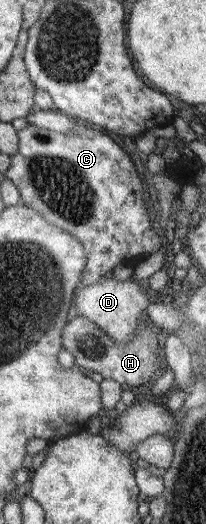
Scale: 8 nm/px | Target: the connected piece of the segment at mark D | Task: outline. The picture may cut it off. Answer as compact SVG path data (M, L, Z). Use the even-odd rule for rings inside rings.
M108 275L101 282L84 285L74 296L74 306L80 316L94 323L102 333L114 339L116 343L126 343L138 327L138 319L142 316L146 306L151 303L150 297L142 290L143 284L133 278L126 281L115 280Z

